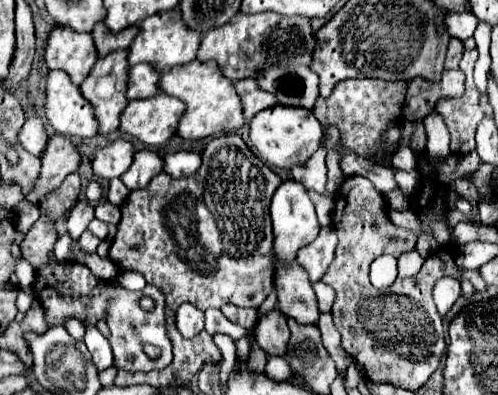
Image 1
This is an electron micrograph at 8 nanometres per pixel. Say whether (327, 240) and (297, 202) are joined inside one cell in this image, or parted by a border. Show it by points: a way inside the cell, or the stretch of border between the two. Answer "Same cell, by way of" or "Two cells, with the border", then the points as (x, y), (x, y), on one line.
Two cells, with the border (296, 261), (297, 252), (299, 251), (299, 249), (313, 242), (313, 240), (315, 240), (315, 238), (317, 238), (317, 236), (320, 234), (322, 227)

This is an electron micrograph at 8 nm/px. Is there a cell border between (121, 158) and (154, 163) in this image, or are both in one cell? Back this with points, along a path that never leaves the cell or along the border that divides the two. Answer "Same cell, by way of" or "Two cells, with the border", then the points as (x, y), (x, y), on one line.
Two cells, with the border (120, 178), (131, 167), (134, 153)

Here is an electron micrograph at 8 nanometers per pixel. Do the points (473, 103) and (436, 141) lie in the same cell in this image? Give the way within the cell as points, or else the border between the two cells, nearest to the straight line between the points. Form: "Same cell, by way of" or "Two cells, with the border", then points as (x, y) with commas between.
Two cells, with the border (437, 108), (440, 112), (440, 115), (443, 117), (443, 120), (447, 123), (450, 132), (450, 149), (452, 150), (452, 153)

